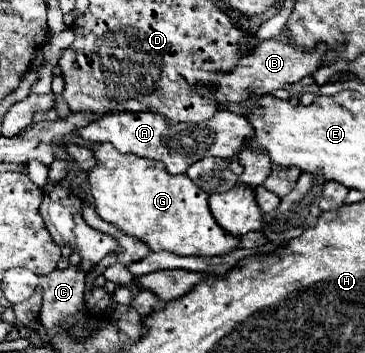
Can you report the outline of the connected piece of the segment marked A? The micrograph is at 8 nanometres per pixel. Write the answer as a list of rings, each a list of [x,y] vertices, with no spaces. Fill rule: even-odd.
[[[219,109],[213,119],[205,123],[179,123],[179,125],[167,125],[165,117],[159,113],[109,113],[97,117],[93,123],[87,123],[85,127],[79,127],[77,137],[81,141],[87,141],[91,145],[111,143],[121,153],[133,153],[139,157],[163,161],[169,173],[185,173],[195,161],[203,157],[233,157],[237,155],[245,139],[253,135],[253,127],[249,127],[249,121],[241,115],[235,115],[227,109]]]

